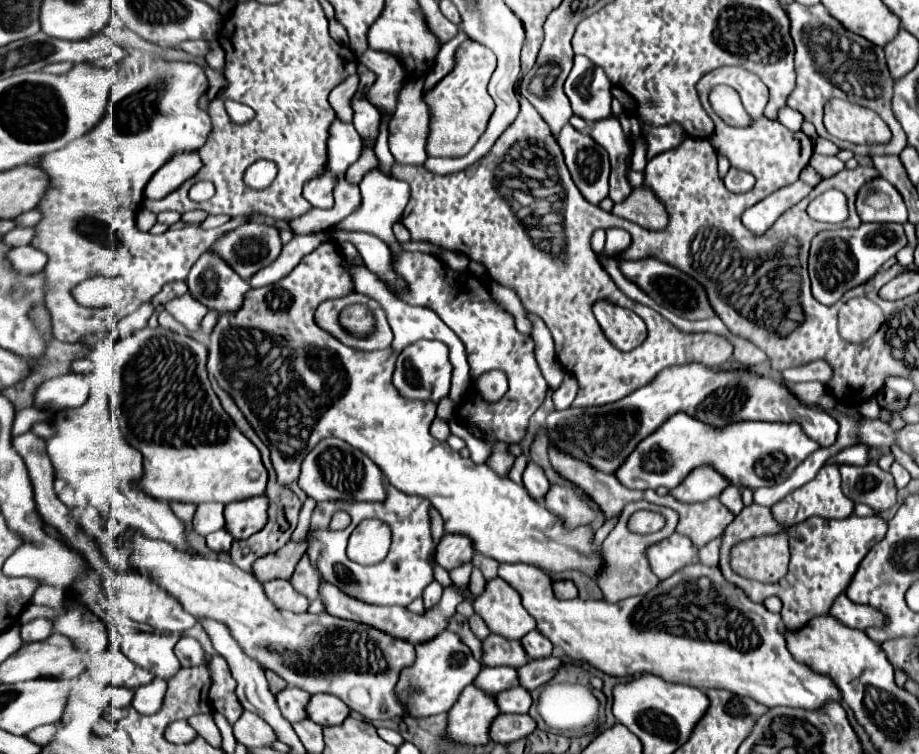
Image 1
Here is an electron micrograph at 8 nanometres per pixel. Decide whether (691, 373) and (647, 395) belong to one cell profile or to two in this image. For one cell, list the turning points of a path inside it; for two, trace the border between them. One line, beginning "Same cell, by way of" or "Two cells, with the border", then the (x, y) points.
Same cell, by way of (680, 380), (669, 396)

